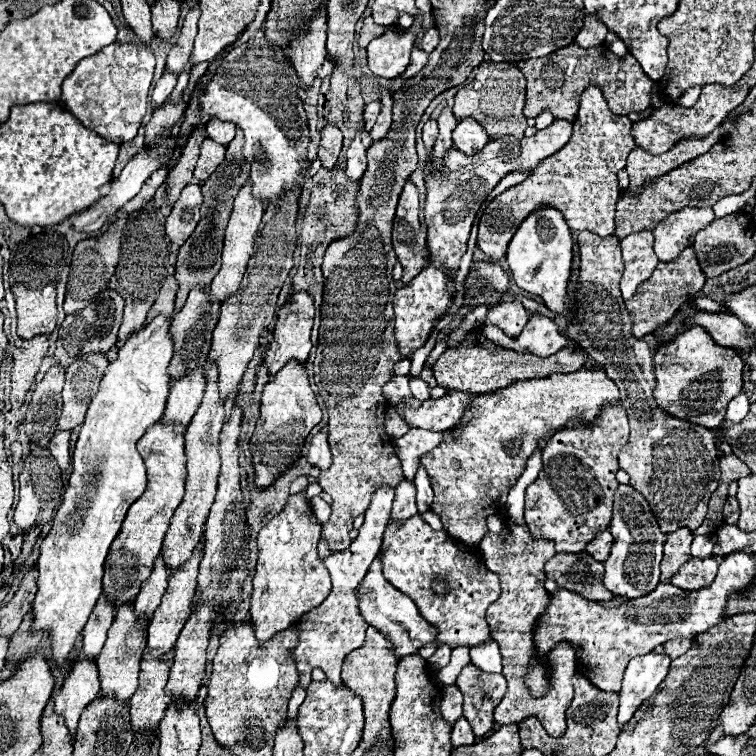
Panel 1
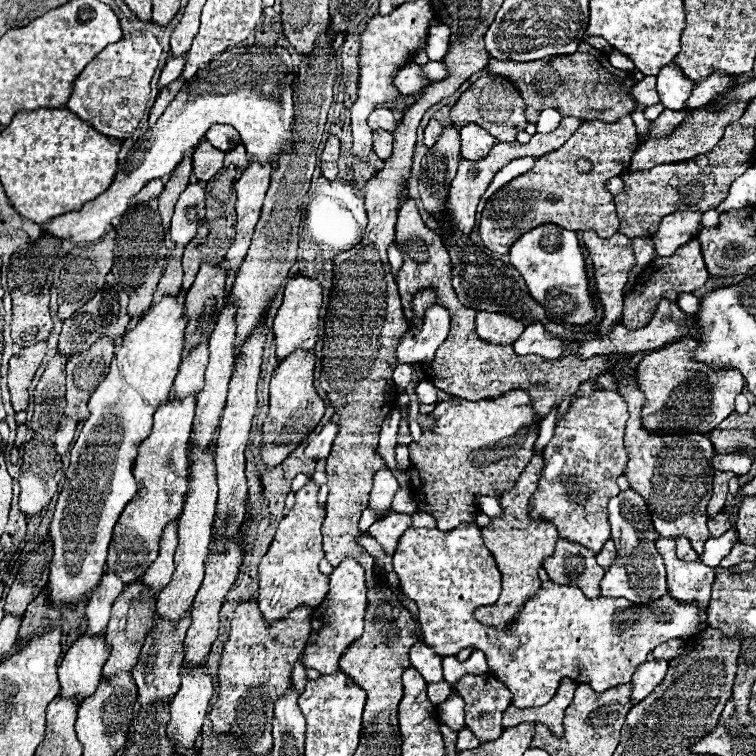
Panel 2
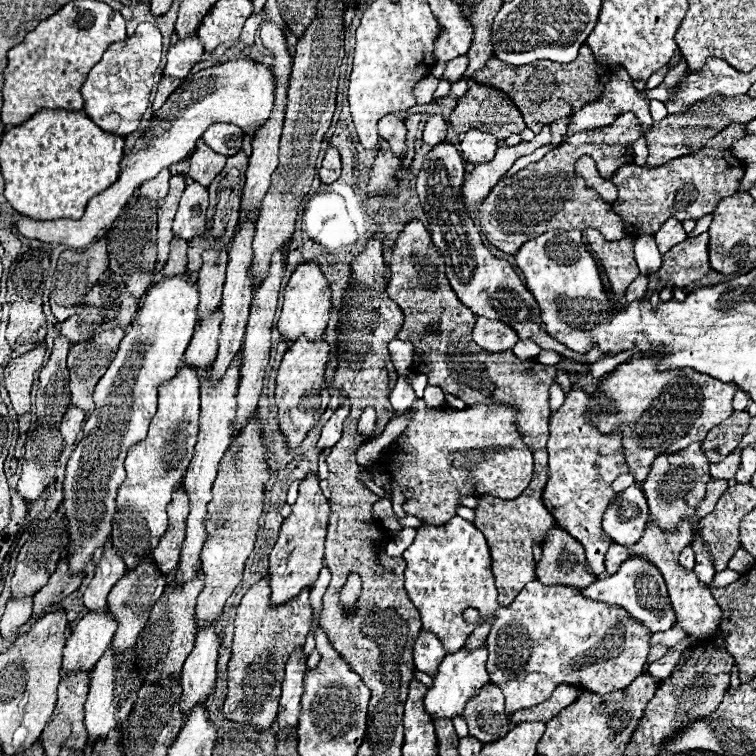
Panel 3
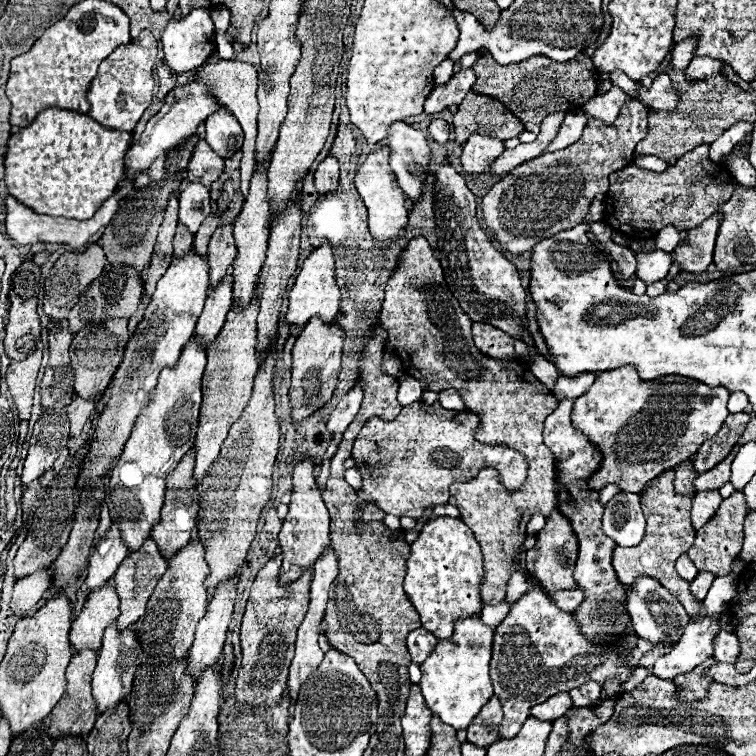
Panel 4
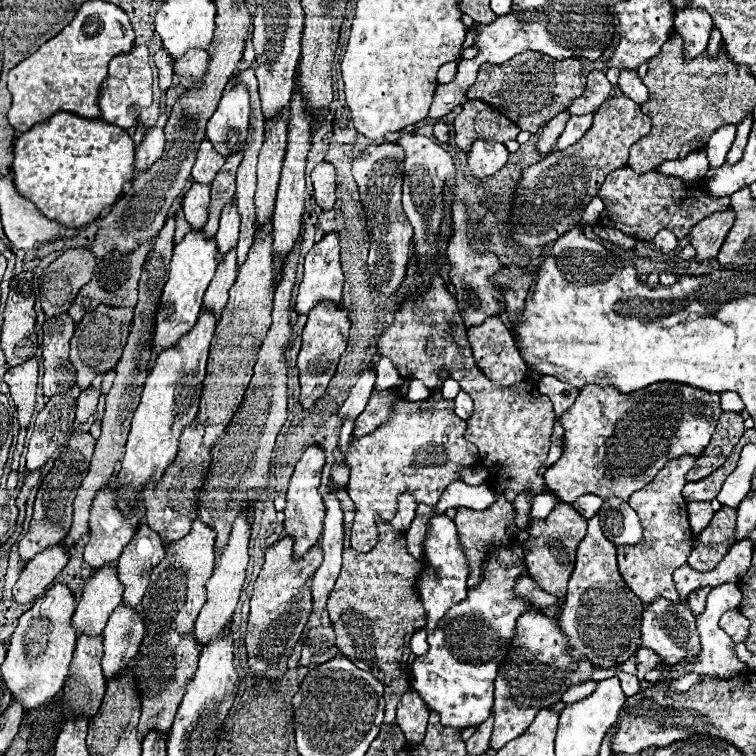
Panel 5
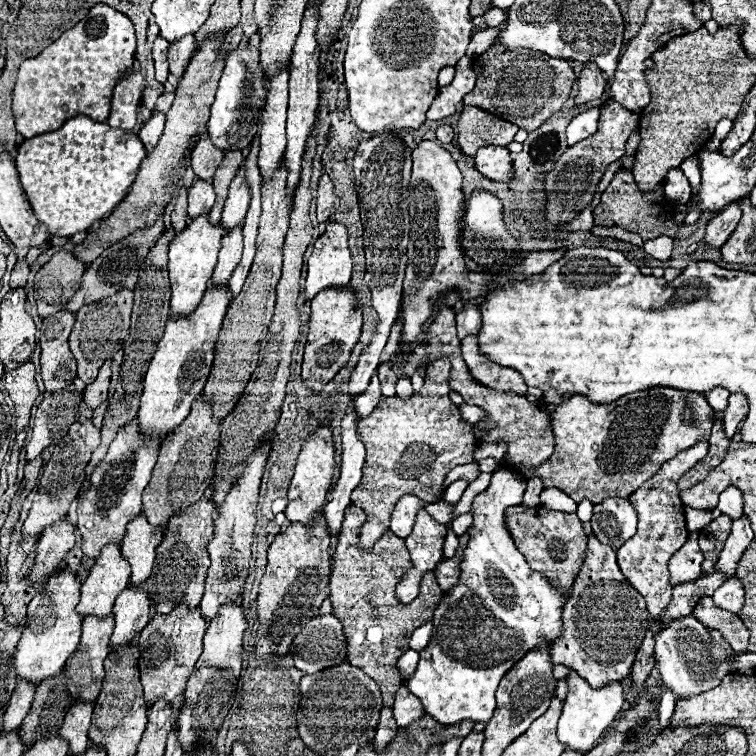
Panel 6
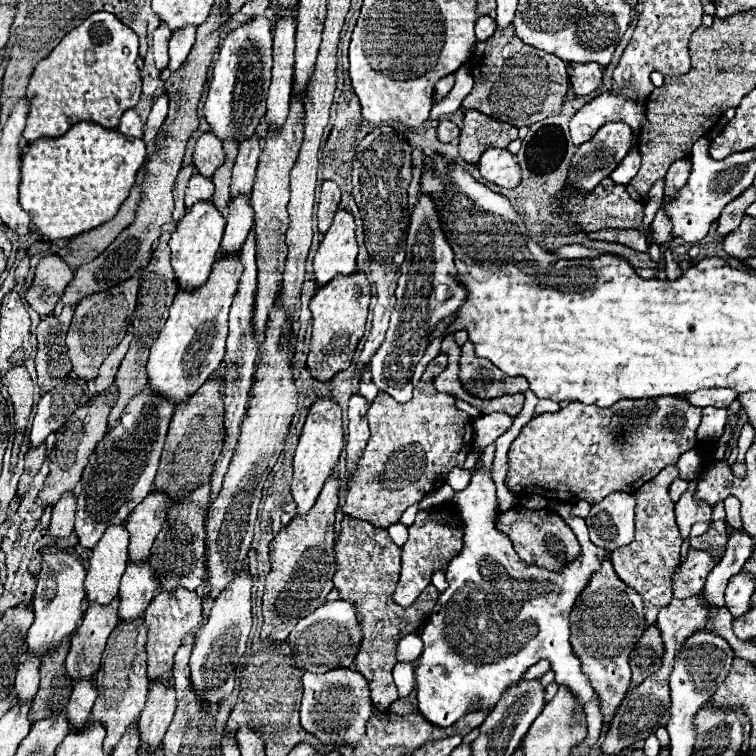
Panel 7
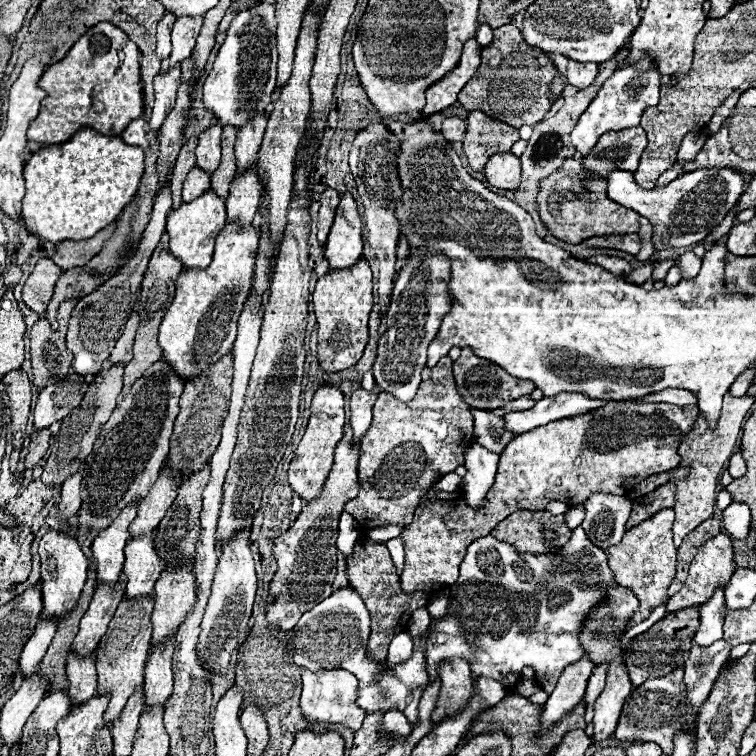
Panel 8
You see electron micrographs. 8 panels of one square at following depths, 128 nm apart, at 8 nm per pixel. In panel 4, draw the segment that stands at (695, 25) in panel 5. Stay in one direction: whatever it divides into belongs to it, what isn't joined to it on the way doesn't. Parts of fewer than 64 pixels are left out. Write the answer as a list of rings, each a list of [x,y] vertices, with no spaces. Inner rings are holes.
[[[696,38],[678,42],[676,48],[674,48],[674,56],[672,56],[672,68],[674,70],[686,68],[694,58],[694,50],[696,50]]]

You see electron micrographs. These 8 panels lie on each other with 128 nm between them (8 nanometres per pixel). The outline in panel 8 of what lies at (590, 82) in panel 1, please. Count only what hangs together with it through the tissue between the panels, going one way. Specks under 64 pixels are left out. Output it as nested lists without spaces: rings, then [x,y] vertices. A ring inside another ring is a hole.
[[[506,24],[494,30],[494,42],[482,50],[482,64],[476,74],[458,94],[458,102],[466,110],[480,110],[494,120],[506,122],[514,128],[524,124],[536,124],[550,110],[548,84],[556,76],[556,68],[546,52],[524,44],[520,30],[514,24]]]

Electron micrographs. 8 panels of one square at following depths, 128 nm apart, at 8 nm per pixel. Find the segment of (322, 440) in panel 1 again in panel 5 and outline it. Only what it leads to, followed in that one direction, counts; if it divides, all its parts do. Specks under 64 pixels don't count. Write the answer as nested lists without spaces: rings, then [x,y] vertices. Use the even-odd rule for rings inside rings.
[[[368,366],[366,370],[360,372],[360,378],[358,382],[354,384],[354,388],[350,390],[348,398],[344,400],[344,404],[340,406],[338,410],[338,416],[342,416],[344,420],[348,418],[358,418],[360,412],[366,408],[368,404],[368,398],[372,394],[372,388],[374,388],[374,380],[376,380],[376,374],[374,374],[374,368]]]

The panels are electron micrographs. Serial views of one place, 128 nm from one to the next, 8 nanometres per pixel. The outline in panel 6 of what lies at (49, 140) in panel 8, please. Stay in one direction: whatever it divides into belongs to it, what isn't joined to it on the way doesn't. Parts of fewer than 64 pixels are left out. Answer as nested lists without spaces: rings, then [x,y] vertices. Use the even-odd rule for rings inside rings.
[[[106,4],[92,6],[84,20],[66,30],[36,58],[28,58],[20,66],[12,94],[16,130],[24,138],[32,138],[58,130],[74,116],[106,122],[110,116],[112,92],[124,72],[134,66],[134,52],[136,36],[132,22]]]

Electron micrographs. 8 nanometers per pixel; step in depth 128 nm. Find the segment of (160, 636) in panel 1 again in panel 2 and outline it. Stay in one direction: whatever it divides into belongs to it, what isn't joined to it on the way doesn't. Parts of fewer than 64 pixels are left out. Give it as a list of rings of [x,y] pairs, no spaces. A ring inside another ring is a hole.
[[[214,432],[206,450],[192,450],[192,464],[190,464],[190,480],[188,480],[188,494],[178,518],[178,548],[174,556],[174,574],[168,586],[158,594],[156,614],[178,622],[186,610],[192,606],[194,596],[204,578],[204,558],[208,554],[208,544],[212,536],[212,522],[216,516],[216,498],[218,498],[218,484],[216,484],[216,440],[218,432]]]

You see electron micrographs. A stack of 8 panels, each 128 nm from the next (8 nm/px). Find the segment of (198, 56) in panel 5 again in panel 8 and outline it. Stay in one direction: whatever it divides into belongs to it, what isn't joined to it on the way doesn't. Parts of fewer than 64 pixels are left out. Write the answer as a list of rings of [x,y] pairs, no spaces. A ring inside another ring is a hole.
[[[202,16],[200,18],[186,18],[176,20],[172,26],[172,54],[170,54],[170,66],[176,62],[182,62],[192,56],[196,36],[202,28]]]

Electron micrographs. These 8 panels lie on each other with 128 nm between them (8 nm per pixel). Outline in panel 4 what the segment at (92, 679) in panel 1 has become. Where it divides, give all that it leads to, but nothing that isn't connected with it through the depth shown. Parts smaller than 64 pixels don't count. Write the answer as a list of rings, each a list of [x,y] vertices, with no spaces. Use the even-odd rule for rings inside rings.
[[[114,580],[106,584],[106,588],[98,588],[88,592],[86,604],[82,612],[74,618],[70,628],[70,644],[76,652],[90,648],[98,650],[102,644],[102,634],[110,622],[120,616],[120,600],[114,592]]]

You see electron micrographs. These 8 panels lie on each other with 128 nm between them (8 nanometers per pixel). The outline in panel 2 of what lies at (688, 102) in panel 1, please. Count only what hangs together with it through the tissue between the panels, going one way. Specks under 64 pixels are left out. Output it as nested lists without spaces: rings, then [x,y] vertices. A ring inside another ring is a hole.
[[[672,62],[672,64],[668,64],[666,68],[660,70],[656,90],[658,90],[660,102],[666,108],[682,110],[684,102],[688,100],[688,96],[692,92],[692,86],[694,86],[694,82],[684,76],[684,72],[680,70],[678,64]]]

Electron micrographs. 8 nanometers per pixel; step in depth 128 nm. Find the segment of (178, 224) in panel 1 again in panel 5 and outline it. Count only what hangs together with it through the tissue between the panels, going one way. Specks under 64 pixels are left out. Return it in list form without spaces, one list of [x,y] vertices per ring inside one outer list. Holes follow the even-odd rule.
[[[192,184],[192,188],[186,192],[182,200],[186,220],[192,224],[192,228],[202,228],[208,216],[208,206],[210,206],[210,186]]]

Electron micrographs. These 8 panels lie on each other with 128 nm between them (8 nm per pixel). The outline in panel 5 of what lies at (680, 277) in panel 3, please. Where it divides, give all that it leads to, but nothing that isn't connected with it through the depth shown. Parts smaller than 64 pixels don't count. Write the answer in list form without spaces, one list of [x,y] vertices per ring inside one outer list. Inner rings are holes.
[[[732,210],[714,212],[712,216],[708,216],[706,220],[702,220],[700,224],[696,224],[692,228],[692,232],[690,232],[692,242],[690,244],[696,248],[696,258],[700,262],[714,258],[718,254],[726,234],[730,232],[730,228],[734,224],[734,218],[736,216]]]

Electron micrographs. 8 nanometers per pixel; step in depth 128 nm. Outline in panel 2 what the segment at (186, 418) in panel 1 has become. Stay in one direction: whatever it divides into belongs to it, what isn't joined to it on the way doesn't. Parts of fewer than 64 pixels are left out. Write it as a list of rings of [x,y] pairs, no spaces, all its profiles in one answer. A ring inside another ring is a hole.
[[[208,342],[198,344],[196,348],[192,348],[192,352],[186,352],[182,356],[176,380],[174,380],[174,396],[190,396],[190,394],[198,394],[200,388],[204,386],[204,372],[206,372],[206,364],[208,364]]]

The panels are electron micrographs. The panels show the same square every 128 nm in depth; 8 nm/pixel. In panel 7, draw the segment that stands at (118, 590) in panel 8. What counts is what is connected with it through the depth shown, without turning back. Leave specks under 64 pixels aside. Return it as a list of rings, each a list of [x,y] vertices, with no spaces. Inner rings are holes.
[[[116,596],[112,604],[90,604],[84,612],[82,624],[74,632],[66,656],[66,670],[74,680],[92,680],[98,672],[106,640],[118,624],[118,604],[120,600]]]

